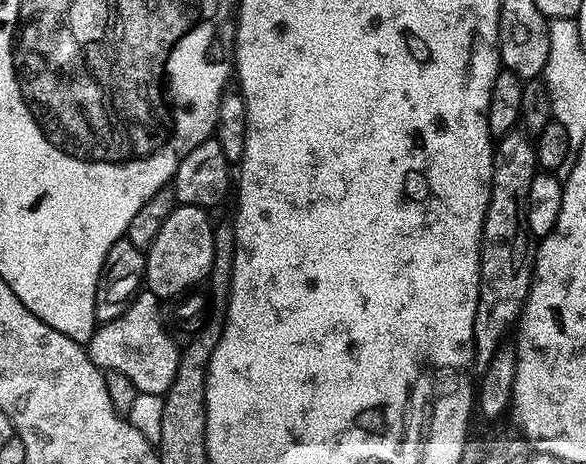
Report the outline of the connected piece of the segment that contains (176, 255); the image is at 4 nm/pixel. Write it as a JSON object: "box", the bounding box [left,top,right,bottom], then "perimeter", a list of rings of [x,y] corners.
{"box":[145,203,214,301],"perimeter":[[[184,203],[182,205],[176,205],[173,209],[173,213],[169,213],[169,217],[165,217],[165,221],[161,225],[161,229],[157,229],[157,237],[153,237],[153,245],[147,248],[145,252],[147,256],[147,278],[145,280],[146,290],[152,291],[161,301],[167,301],[167,299],[171,299],[174,295],[182,296],[184,293],[182,291],[187,291],[190,289],[194,283],[201,284],[208,278],[208,275],[211,272],[211,266],[213,265],[213,257],[214,257],[214,226],[213,219],[210,214],[202,207],[194,207],[193,205],[189,205],[188,203]]]}

